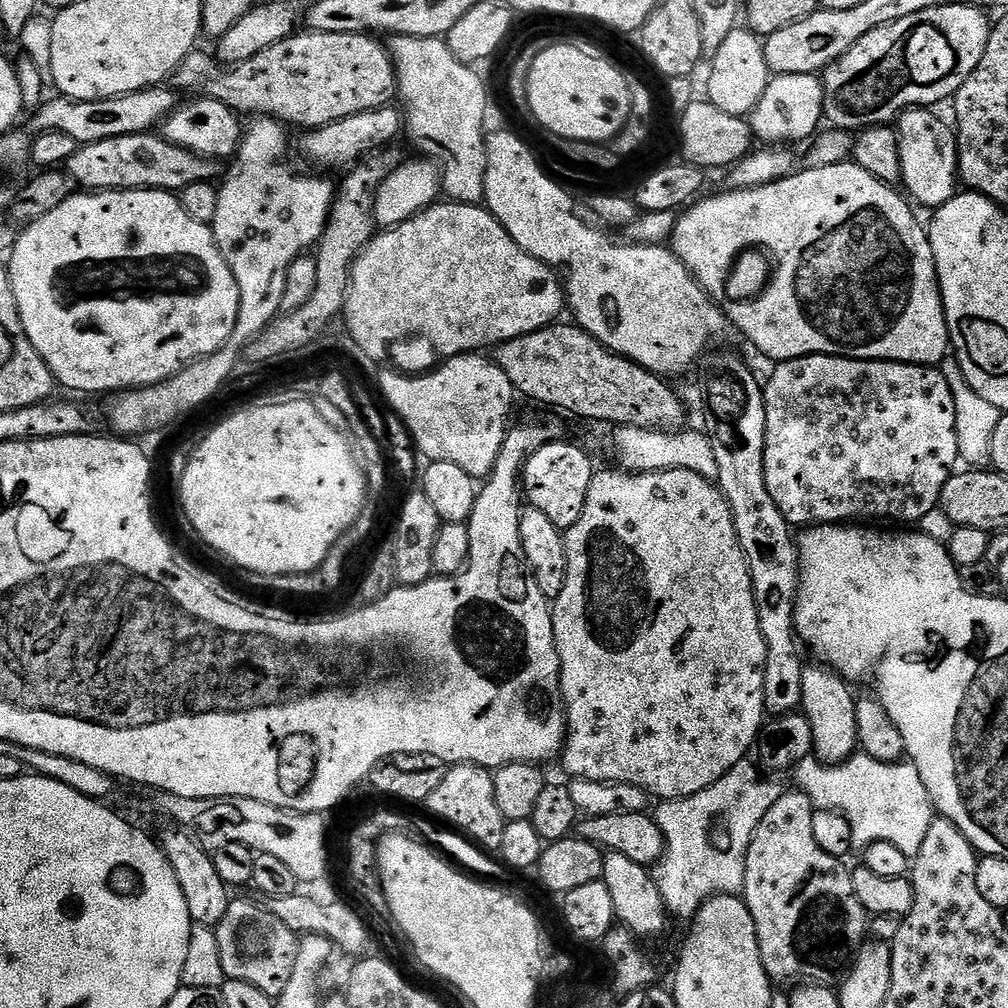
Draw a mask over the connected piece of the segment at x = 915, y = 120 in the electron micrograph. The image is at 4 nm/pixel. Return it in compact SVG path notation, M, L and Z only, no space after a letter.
M909 108L900 113L895 125L896 137L900 140L903 191L917 205L920 203L927 210L938 209L957 195L960 166L960 158L956 154L955 131L950 127L949 121L947 124L946 121L939 120L934 113L927 108Z

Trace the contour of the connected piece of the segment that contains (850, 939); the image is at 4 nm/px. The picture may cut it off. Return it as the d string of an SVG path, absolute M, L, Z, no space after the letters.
M781 791L778 802L766 810L762 822L758 822L758 830L754 830L744 859L742 899L754 918L760 961L769 980L836 986L843 981L860 947L866 943L867 936L864 935L868 932L870 914L854 894L849 865L844 865L843 859L826 854L814 839L816 808L812 800L804 792L791 791Z

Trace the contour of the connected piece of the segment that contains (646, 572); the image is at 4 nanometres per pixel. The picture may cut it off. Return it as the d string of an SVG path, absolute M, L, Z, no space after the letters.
M619 470L619 471L620 471L620 472L600 472L600 471L597 471L597 472L596 472L596 473L595 473L595 475L593 475L593 477L592 477L592 481L591 481L591 482L590 482L590 486L589 486L589 487L588 487L588 493L587 493L587 494L586 494L586 506L585 506L585 507L584 507L584 509L583 509L583 510L582 510L582 518L578 518L578 522L574 522L574 526L573 526L573 527L572 527L572 528L570 528L570 529L567 529L567 532L566 532L566 535L565 535L565 538L564 538L564 545L565 545L565 546L566 546L566 582L565 582L565 583L564 583L564 585L563 585L563 586L562 586L562 594L558 594L558 598L557 598L557 599L556 599L556 600L555 600L555 602L554 602L554 603L553 603L553 604L552 604L552 605L551 605L551 609L552 609L552 625L553 625L553 626L554 626L554 642L555 642L555 643L556 643L556 653L557 653L557 654L558 654L558 658L559 658L559 659L560 659L560 695L561 695L561 696L563 696L563 698L564 698L564 714L565 714L565 717L566 717L566 735L565 735L565 738L564 738L564 747L563 747L563 749L562 749L562 761L563 761L563 760L564 760L564 768L565 768L565 770L566 770L566 771L568 771L568 772L569 772L569 774L570 774L570 775L569 775L569 777L572 777L572 778L575 778L575 779L577 779L577 780L597 780L597 781L598 781L598 783L600 783L600 784L629 784L629 785L630 785L630 786L634 786L634 787L635 787L635 788L639 788L639 789L640 789L640 791L641 791L641 793L644 793L644 794L647 794L647 795L648 795L648 792L649 792L649 794L650 794L650 795L652 795L652 796L657 796L657 798L658 798L658 799L657 799L657 801L660 801L660 802L663 802L663 801L665 801L665 800L681 800L681 799L682 799L682 798L690 798L690 797L691 797L691 796L693 796L693 795L694 795L694 794L698 794L698 790L706 790L706 789L707 789L707 788L709 788L709 787L710 787L710 786L714 786L714 782L718 782L718 778L722 778L722 777L723 777L723 776L724 776L724 775L725 775L725 774L727 774L727 772L729 772L729 770L731 770L731 769L732 769L732 768L733 768L733 767L734 767L734 766L735 766L735 765L736 765L736 764L738 764L738 763L740 763L740 761L741 761L741 760L743 760L743 759L745 759L745 757L747 757L747 756L748 756L748 755L749 755L749 753L748 753L748 751L750 751L750 750L751 750L751 748L752 748L752 751L753 751L753 748L754 748L754 745L755 745L755 744L756 744L756 743L757 743L757 741L759 741L759 739L760 739L760 734L761 734L761 731L762 731L762 729L763 729L763 727L764 727L764 725L765 725L765 723L766 723L766 713L765 713L765 710L764 710L764 667L765 667L765 666L766 666L766 638L762 638L762 626L758 626L758 606L754 606L754 590L753 590L753 589L752 589L752 579L751 579L751 578L750 578L750 570L749 570L749 569L748 569L748 563L747 563L747 562L746 562L746 558L745 558L745 557L744 557L744 551L743 551L743 550L742 550L742 546L741 546L741 545L740 545L740 543L739 543L739 542L738 542L738 534L737 534L737 533L736 533L736 531L735 531L735 530L734 530L734 518L733 518L733 517L732 517L732 511L731 511L731 510L730 510L730 506L729 506L729 505L728 505L728 503L727 503L727 502L726 502L726 498L725 498L725 497L724 497L724 493L723 493L723 492L721 492L721 491L720 491L720 489L719 489L719 487L717 487L717 485L716 485L716 484L715 484L715 483L713 483L713 481L710 481L710 480L707 480L707 479L706 479L706 478L702 478L702 474L694 474L694 470L662 470L662 471L661 471L661 472L633 472L633 473L632 473L632 472L630 472L630 471L628 471L628 470Z

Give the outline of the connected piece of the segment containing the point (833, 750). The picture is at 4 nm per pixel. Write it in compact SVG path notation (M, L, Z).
M816 662L805 667L802 674L802 714L810 722L814 732L812 752L824 764L841 764L857 751L858 718L856 717L857 697L852 696L849 681L831 666Z

